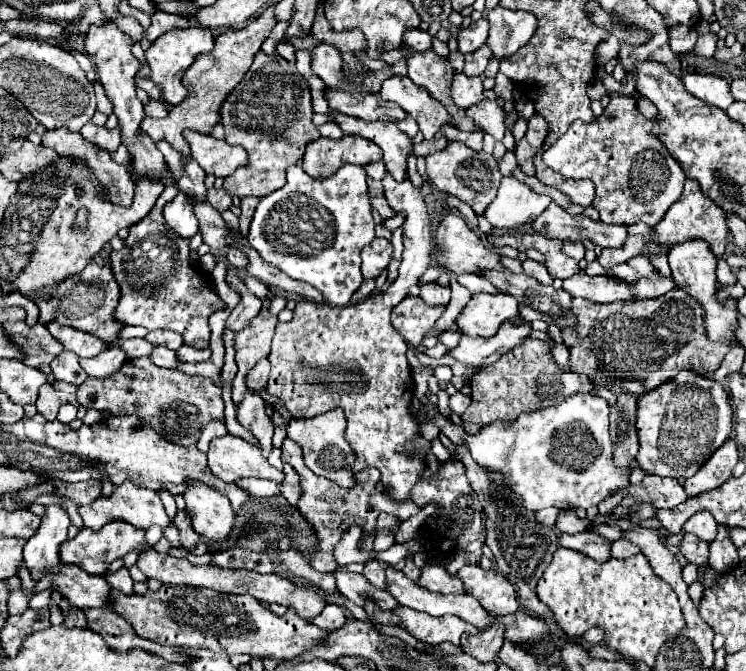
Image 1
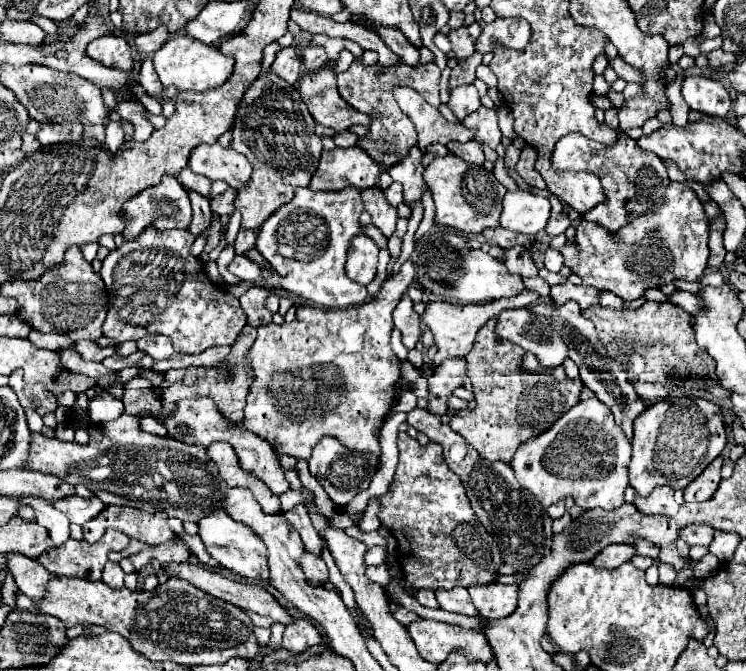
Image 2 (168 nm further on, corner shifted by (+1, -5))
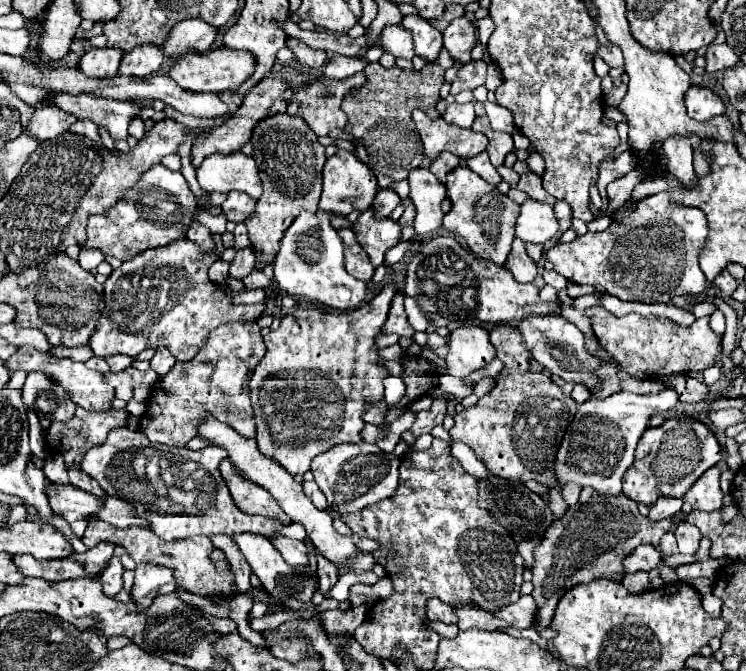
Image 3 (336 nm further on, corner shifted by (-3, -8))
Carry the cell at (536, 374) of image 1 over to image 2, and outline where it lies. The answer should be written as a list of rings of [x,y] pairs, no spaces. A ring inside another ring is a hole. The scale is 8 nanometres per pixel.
[[[490,319],[476,335],[468,357],[468,377],[476,397],[476,407],[466,417],[452,415],[450,427],[460,433],[484,459],[510,463],[516,447],[532,435],[548,429],[570,407],[580,401],[580,379],[556,381],[552,375],[536,375],[522,369],[524,349],[504,341],[494,331],[496,319]]]

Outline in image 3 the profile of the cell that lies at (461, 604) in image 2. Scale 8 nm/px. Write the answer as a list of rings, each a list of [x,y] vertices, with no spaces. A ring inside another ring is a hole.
[[[464,606],[464,608],[456,608],[458,614],[458,628],[460,630],[468,630],[468,628],[478,628],[478,630],[488,630],[488,632],[496,632],[496,630],[506,630],[508,624],[500,622],[500,618],[494,618],[492,614],[486,614],[484,610],[476,608],[476,606]]]

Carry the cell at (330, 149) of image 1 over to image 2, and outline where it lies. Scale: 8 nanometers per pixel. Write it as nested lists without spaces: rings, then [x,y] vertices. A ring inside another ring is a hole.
[[[334,147],[332,151],[322,151],[320,165],[316,173],[310,179],[310,189],[312,191],[338,191],[346,185],[354,185],[358,189],[374,187],[380,181],[380,167],[376,167],[376,161],[368,157],[368,153],[362,147]]]

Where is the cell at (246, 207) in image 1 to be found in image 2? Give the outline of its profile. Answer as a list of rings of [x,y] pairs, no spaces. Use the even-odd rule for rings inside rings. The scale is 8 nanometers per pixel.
[[[240,229],[238,231],[238,237],[234,241],[234,247],[236,247],[236,253],[244,253],[248,249],[252,249],[256,243],[256,231],[246,231],[246,229]]]

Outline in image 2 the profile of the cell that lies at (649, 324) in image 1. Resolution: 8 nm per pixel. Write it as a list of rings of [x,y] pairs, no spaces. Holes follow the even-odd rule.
[[[646,301],[634,311],[616,311],[596,305],[582,311],[582,315],[596,325],[598,337],[610,359],[616,359],[616,363],[624,367],[628,383],[632,383],[644,401],[666,399],[676,385],[682,385],[682,381],[706,385],[708,379],[714,379],[716,367],[712,357],[698,349],[690,327],[690,313],[678,305]]]

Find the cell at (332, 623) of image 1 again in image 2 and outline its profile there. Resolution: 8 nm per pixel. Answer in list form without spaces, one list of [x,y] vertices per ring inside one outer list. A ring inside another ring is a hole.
[[[296,619],[294,623],[286,625],[284,637],[282,637],[282,647],[292,651],[292,653],[302,653],[312,645],[322,643],[324,635],[320,635],[320,629],[308,621],[308,619]]]

